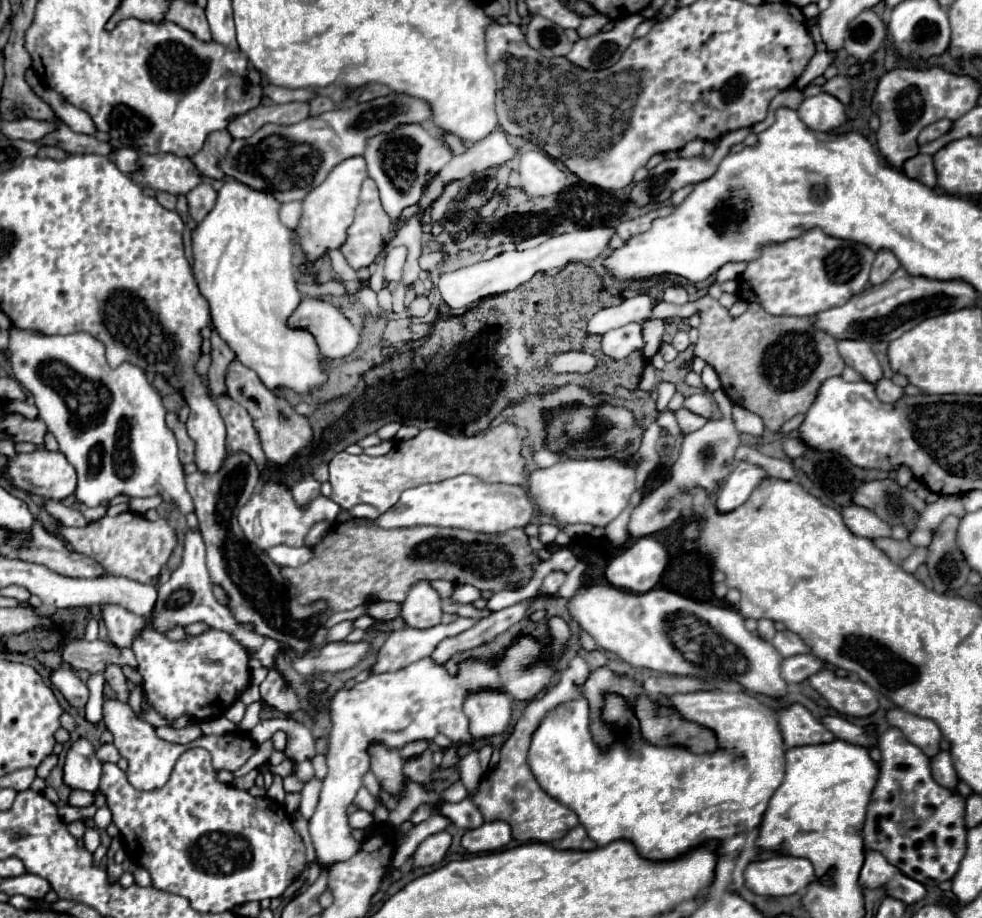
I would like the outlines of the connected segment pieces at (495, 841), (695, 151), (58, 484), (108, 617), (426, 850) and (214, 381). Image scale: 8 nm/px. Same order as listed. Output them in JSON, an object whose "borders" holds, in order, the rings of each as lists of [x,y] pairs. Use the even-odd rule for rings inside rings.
{"borders":[[[[505,821],[483,823],[477,829],[465,831],[461,845],[469,853],[487,853],[505,847],[511,841],[511,827]]],[[[695,139],[695,141],[687,143],[687,145],[679,151],[679,155],[681,155],[681,157],[687,157],[687,159],[691,159],[691,157],[699,157],[701,151],[703,151],[703,145],[705,145],[705,141]]],[[[39,447],[35,453],[27,455],[19,453],[15,459],[7,463],[7,475],[17,489],[35,493],[43,499],[63,501],[75,493],[75,467],[67,461],[67,457],[63,457],[63,453],[53,453],[45,447]]],[[[105,605],[101,613],[109,631],[109,639],[117,647],[131,647],[135,635],[145,629],[145,621],[131,611],[125,611],[121,605]]],[[[439,831],[433,833],[431,837],[427,837],[415,851],[413,855],[413,869],[417,867],[431,867],[443,861],[447,849],[451,845],[451,835],[447,831]]],[[[209,323],[213,335],[211,335],[211,367],[207,373],[209,379],[209,391],[213,395],[223,395],[225,393],[225,383],[223,383],[223,375],[227,365],[235,359],[235,353],[231,353],[231,347],[219,337],[219,333],[215,333],[215,327]]]]}

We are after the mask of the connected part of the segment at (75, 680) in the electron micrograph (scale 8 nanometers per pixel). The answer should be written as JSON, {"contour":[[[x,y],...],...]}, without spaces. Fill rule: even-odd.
{"contour":[[[61,667],[57,671],[53,671],[51,675],[51,681],[53,685],[65,695],[65,699],[75,705],[75,707],[85,707],[87,703],[87,697],[89,697],[89,689],[87,689],[87,683],[79,679],[79,675],[69,669],[69,667]]]}

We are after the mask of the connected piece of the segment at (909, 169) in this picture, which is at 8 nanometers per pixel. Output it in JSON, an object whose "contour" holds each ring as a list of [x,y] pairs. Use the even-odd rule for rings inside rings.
{"contour":[[[919,153],[919,155],[911,157],[911,159],[907,159],[905,165],[903,165],[903,171],[905,171],[907,177],[917,179],[917,181],[929,185],[929,187],[935,187],[935,185],[937,185],[937,183],[935,183],[937,177],[935,177],[935,169],[933,169],[933,159],[931,159],[931,155]]]}

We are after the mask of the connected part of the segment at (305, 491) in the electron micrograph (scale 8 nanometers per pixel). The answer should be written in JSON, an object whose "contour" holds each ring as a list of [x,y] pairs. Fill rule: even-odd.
{"contour":[[[305,477],[291,491],[295,493],[295,501],[303,505],[303,501],[311,501],[311,497],[319,497],[319,487],[321,483],[317,483],[313,477]]]}

